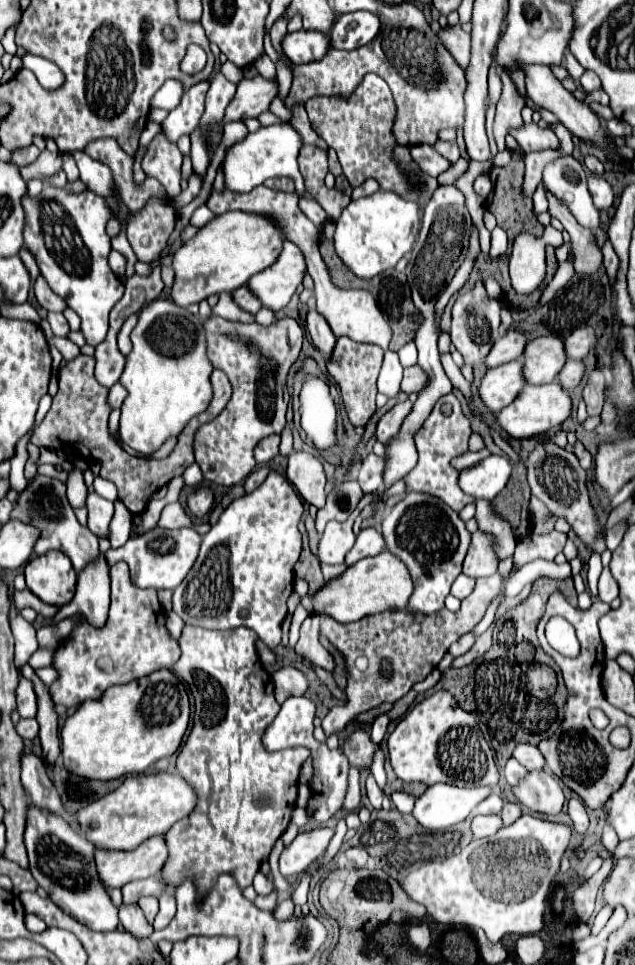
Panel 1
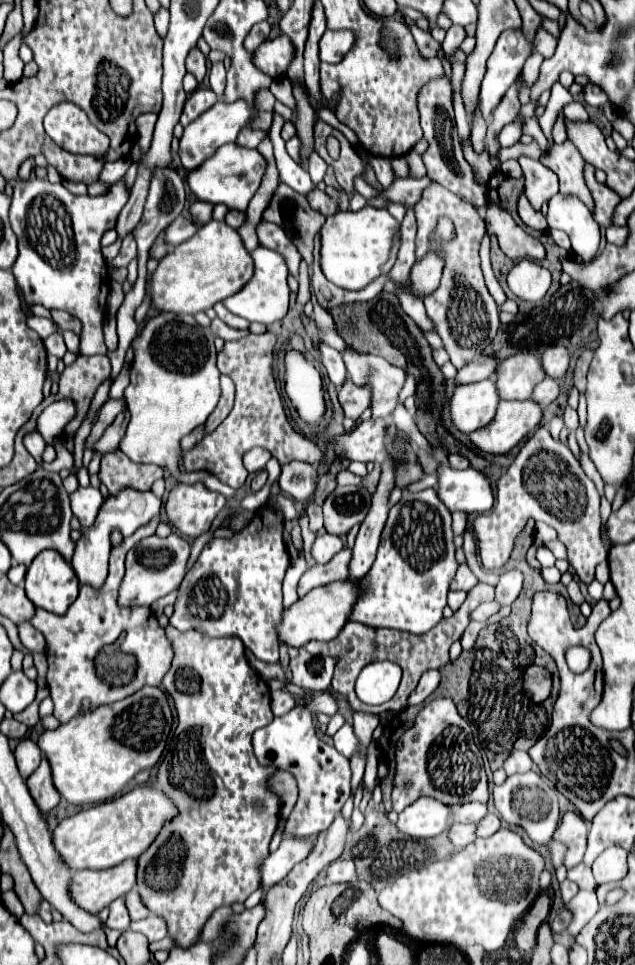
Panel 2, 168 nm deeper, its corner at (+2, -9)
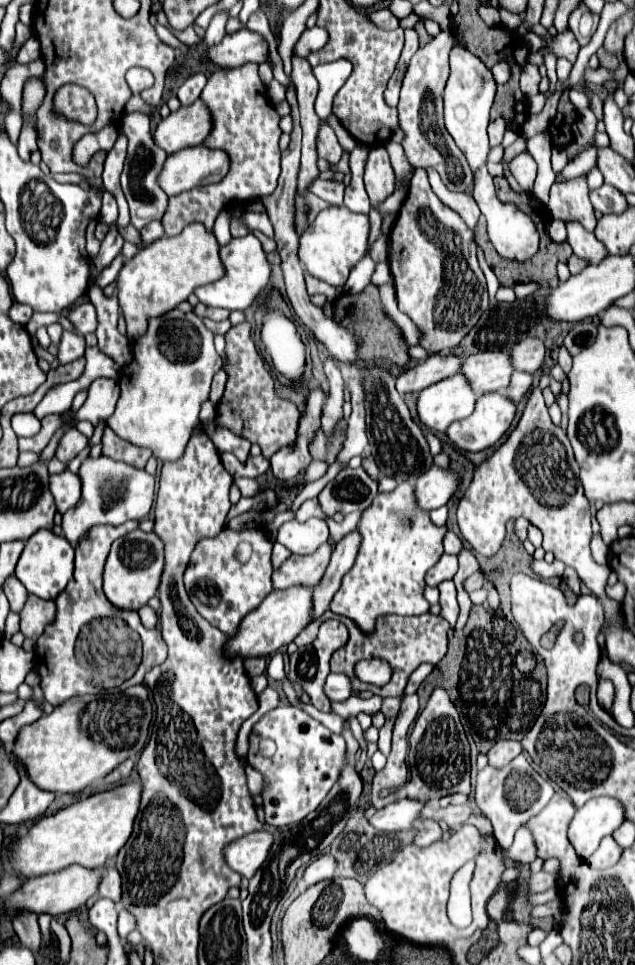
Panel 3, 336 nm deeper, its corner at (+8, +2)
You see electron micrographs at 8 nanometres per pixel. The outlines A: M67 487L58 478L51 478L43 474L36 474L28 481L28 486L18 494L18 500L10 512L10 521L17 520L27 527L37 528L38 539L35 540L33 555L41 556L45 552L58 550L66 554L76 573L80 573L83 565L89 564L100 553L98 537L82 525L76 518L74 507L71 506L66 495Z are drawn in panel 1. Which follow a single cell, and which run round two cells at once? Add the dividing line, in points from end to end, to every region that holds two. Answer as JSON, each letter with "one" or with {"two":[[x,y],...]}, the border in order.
{"A":"one"}

